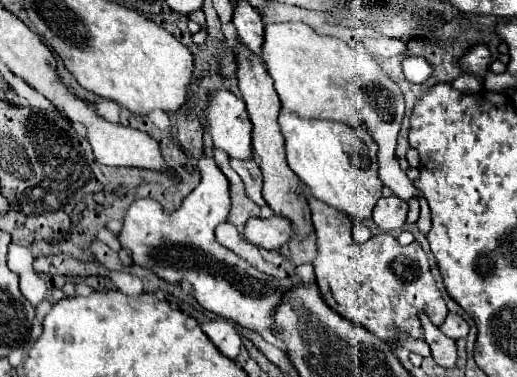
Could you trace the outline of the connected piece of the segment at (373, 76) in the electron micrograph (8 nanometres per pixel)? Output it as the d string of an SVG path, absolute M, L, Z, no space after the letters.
M304 22L266 24L264 28L262 60L274 80L282 108L306 118L328 118L348 122L352 126L366 126L380 146L380 180L402 200L410 200L420 190L400 170L394 156L396 136L404 118L404 98L398 86L382 72L374 58L364 50L364 66L360 48L348 46L334 36L320 36Z

